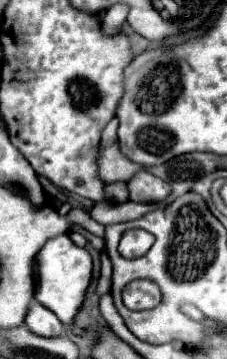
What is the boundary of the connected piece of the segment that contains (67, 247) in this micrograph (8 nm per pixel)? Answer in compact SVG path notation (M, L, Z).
M56 235L46 241L46 245L40 249L40 253L34 257L34 269L36 269L36 301L42 303L46 309L50 309L62 323L70 325L74 321L74 315L78 313L84 293L92 279L92 257L86 249L74 245L68 235Z

